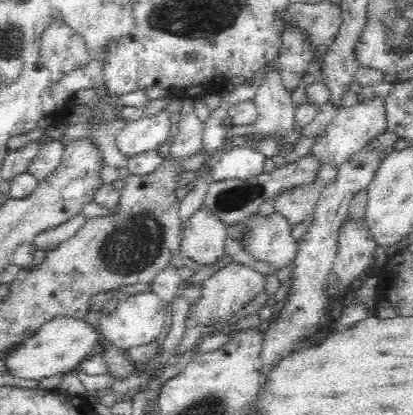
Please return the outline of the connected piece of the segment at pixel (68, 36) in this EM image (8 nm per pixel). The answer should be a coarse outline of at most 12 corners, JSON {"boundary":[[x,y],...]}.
{"boundary":[[63,17],[41,36],[39,63],[59,81],[83,67],[84,41]]}

